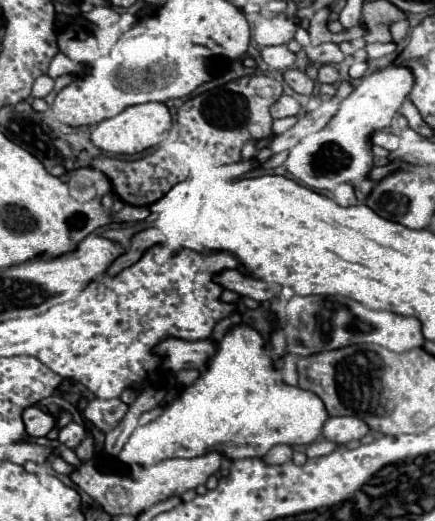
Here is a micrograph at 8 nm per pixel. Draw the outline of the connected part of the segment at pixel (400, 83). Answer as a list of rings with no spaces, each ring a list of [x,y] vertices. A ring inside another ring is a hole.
[[[388,65],[376,69],[354,87],[354,91],[340,103],[338,113],[332,121],[318,133],[308,135],[300,141],[288,155],[286,167],[292,177],[316,191],[332,191],[340,183],[352,183],[360,203],[366,201],[374,183],[368,179],[370,169],[374,167],[374,153],[370,135],[390,125],[392,117],[398,113],[400,105],[406,101],[414,85],[414,73],[406,65]]]

